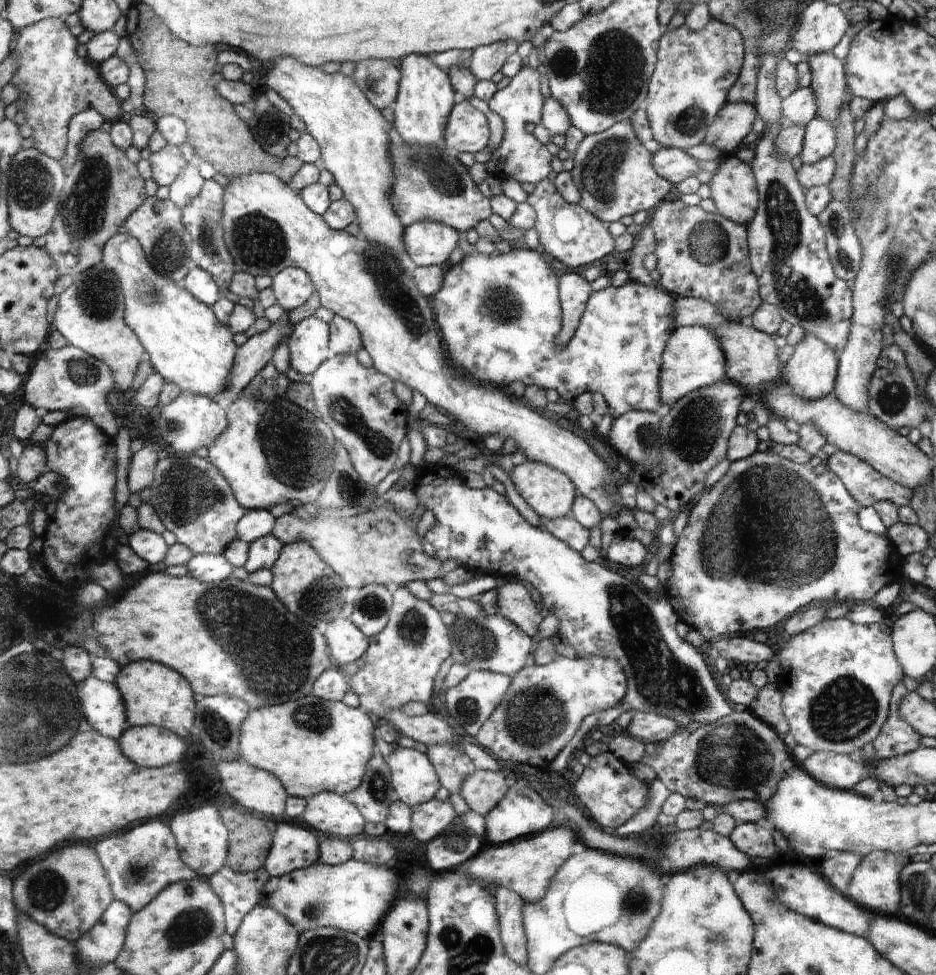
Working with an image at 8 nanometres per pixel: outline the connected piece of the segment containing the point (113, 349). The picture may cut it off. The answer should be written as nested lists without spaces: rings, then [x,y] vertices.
[[[103,262],[74,278],[74,282],[60,295],[55,326],[69,340],[70,345],[83,348],[96,358],[110,364],[116,373],[117,390],[124,393],[132,388],[147,349],[135,329],[127,321],[127,298],[120,277]]]

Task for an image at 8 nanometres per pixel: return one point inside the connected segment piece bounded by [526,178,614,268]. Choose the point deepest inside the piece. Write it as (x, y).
(576, 237)

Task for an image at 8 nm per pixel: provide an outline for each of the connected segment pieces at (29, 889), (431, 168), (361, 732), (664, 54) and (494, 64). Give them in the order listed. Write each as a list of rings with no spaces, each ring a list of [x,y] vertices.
[[[74,844],[66,846],[62,850],[52,852],[48,858],[32,864],[16,882],[16,902],[20,910],[32,914],[32,918],[50,929],[50,932],[58,936],[68,938],[74,943],[83,938],[92,928],[96,926],[107,914],[108,908],[116,900],[115,889],[112,888],[111,877],[108,876],[107,869],[102,866],[96,848],[88,844]]]
[[[392,126],[392,132],[397,138],[392,142],[392,160],[395,167],[394,190],[391,194],[391,203],[399,219],[403,221],[404,228],[418,221],[432,221],[452,226],[458,232],[468,232],[483,220],[490,218],[493,213],[489,198],[478,189],[475,179],[470,175],[469,168],[464,166],[455,153],[449,152],[444,146],[418,146],[408,144],[398,136]]]
[[[313,694],[280,706],[256,708],[243,722],[238,759],[273,774],[289,796],[309,801],[321,792],[348,795],[359,787],[366,764],[374,754],[374,722],[368,715],[361,708],[349,707],[342,701],[322,700]]]
[[[712,18],[708,26],[698,32],[685,24],[672,32],[668,30],[668,34],[660,40],[659,62],[656,63],[656,70],[651,78],[651,90],[648,91],[646,102],[649,126],[656,142],[662,147],[674,147],[683,151],[704,143],[712,120],[726,104],[728,90],[738,78],[744,52],[744,42],[738,29]]]
[[[505,40],[474,49],[468,68],[477,81],[490,81],[492,76],[502,68],[506,58],[516,53],[519,44],[516,40]]]

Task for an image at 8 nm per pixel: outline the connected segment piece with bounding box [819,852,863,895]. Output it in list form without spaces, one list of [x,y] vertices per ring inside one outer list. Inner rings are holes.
[[[841,852],[833,858],[823,858],[822,866],[819,869],[821,874],[845,895],[862,860],[859,853]]]

